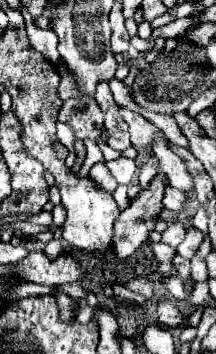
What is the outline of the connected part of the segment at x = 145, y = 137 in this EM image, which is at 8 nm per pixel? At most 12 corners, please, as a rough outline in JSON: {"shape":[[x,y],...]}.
{"shape":[[119,106],[129,124],[131,144],[151,148],[155,126],[141,114]]}

